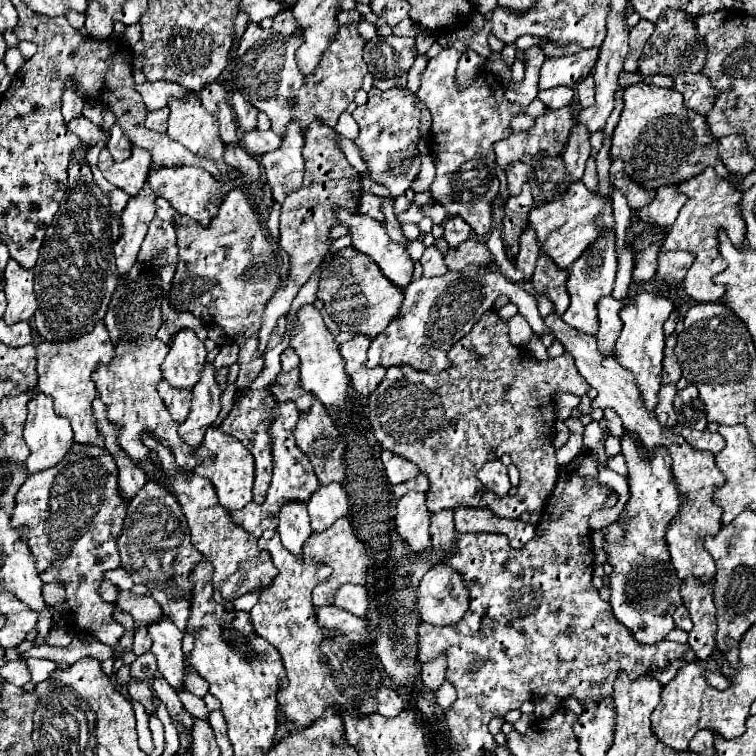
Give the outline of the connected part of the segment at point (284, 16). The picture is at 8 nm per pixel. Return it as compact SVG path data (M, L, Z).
M281 11L281 15L275 15L273 17L273 31L281 33L281 35L291 35L297 31L297 25L295 25L295 19L291 15L291 11Z

